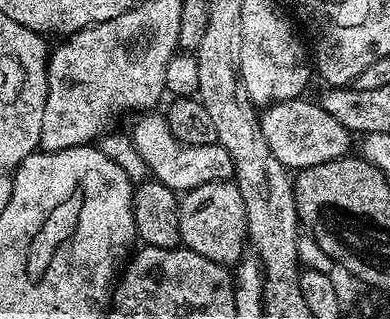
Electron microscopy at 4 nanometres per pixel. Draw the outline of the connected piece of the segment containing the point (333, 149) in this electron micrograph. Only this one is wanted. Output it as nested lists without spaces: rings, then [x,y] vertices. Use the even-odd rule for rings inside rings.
[[[292,98],[290,101],[272,103],[264,109],[259,118],[261,135],[275,154],[275,158],[289,170],[305,169],[327,163],[332,159],[346,157],[350,153],[352,133],[340,124],[339,120],[323,111],[318,103],[307,101],[307,98]]]

